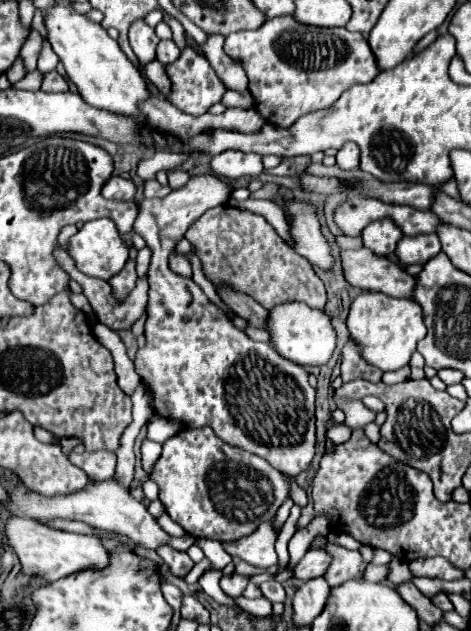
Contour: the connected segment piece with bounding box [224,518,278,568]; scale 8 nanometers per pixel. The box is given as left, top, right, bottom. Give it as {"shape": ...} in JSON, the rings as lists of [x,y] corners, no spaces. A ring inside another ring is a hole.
{"shape":[[[266,520],[258,526],[256,532],[250,536],[244,536],[240,540],[234,540],[232,544],[224,544],[226,552],[230,556],[238,556],[244,562],[256,566],[256,568],[270,568],[278,564],[278,554],[274,550],[274,542],[278,538],[278,530],[274,528],[274,520]]]}

